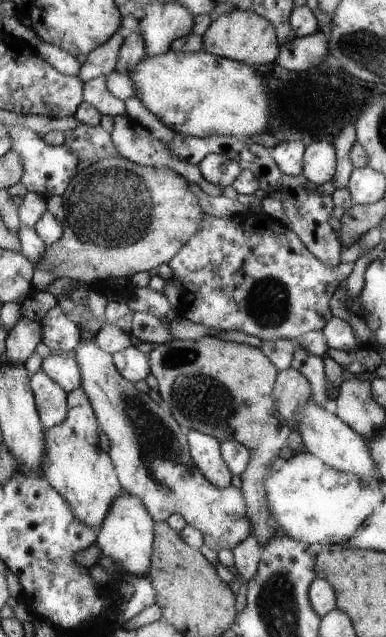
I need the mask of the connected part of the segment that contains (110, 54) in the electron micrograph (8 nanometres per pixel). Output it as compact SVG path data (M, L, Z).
M121 28L112 35L111 39L106 43L92 49L92 52L88 54L88 59L82 64L82 69L78 73L80 81L86 83L92 78L99 75L109 75L116 70L116 63L118 63L118 53L126 32Z

